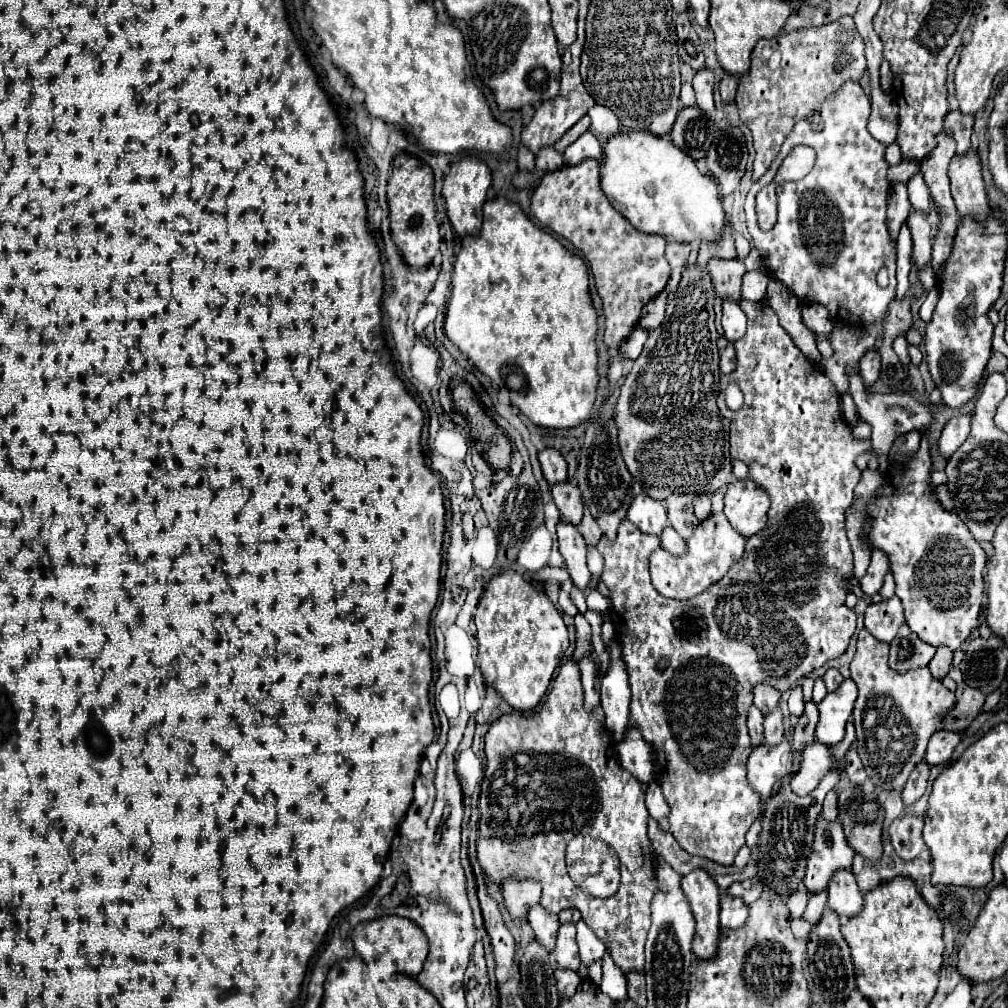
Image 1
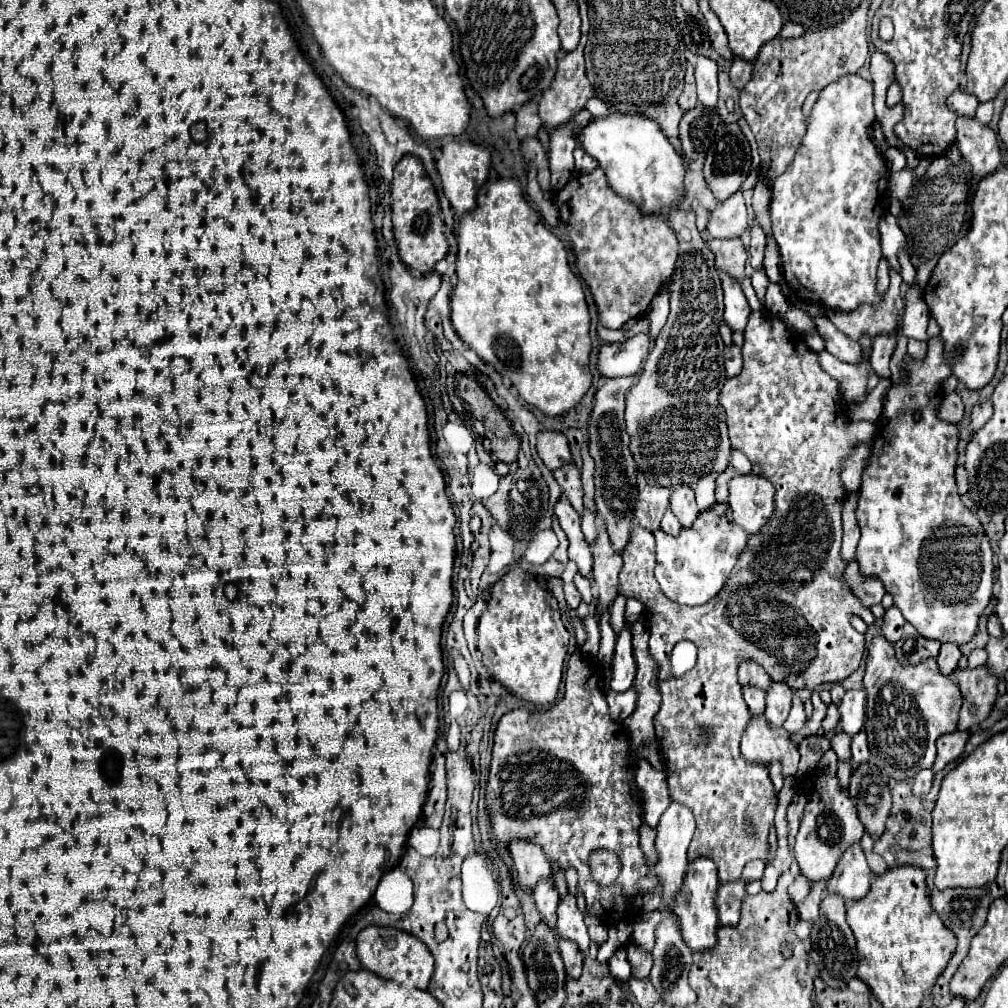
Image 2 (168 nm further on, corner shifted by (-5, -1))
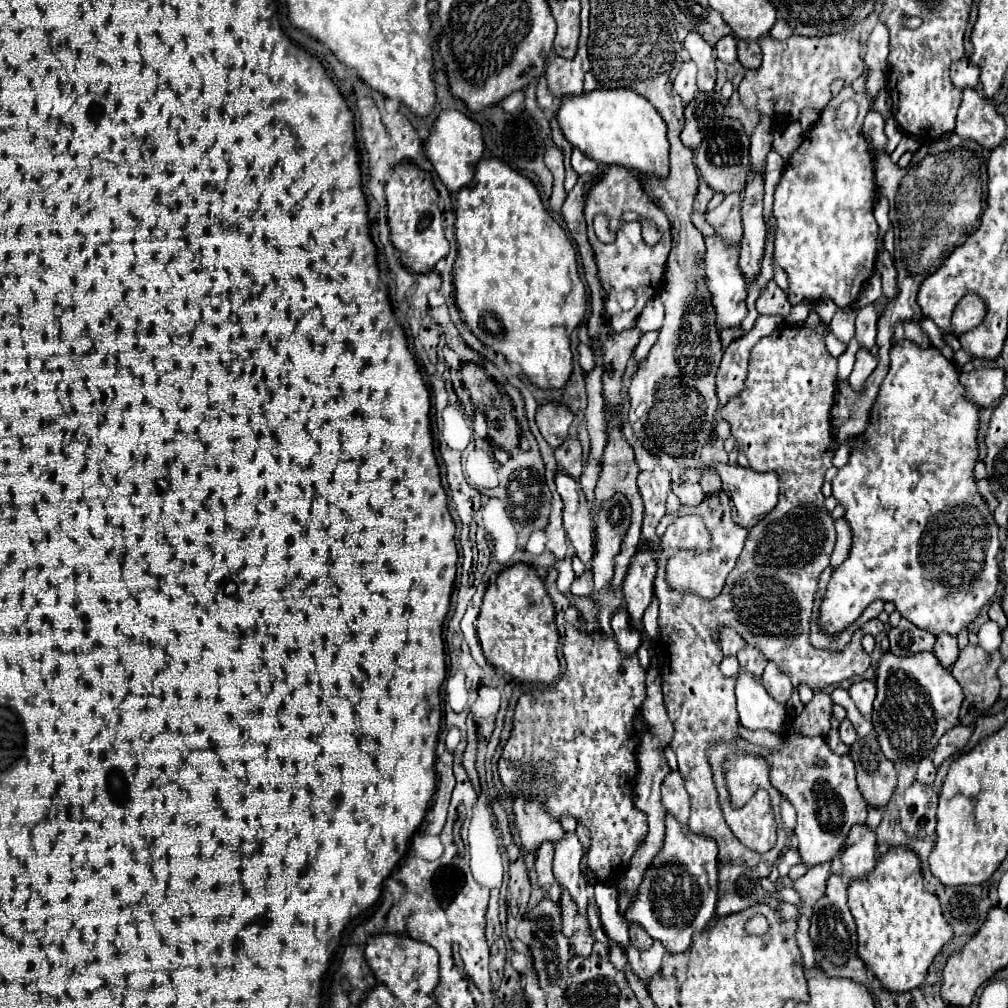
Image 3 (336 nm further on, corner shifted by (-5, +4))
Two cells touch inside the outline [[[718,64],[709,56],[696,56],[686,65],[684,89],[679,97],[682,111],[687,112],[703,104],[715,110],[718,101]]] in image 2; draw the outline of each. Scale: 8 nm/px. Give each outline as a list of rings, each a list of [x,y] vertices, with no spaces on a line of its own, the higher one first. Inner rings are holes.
[[[709,56],[694,58],[694,77],[696,79],[696,94],[698,104],[715,110],[718,101],[718,64]]]
[[[690,62],[686,65],[686,73],[684,78],[684,89],[679,97],[679,105],[682,111],[687,112],[698,105],[698,97],[696,94],[696,79],[694,77],[695,63]]]

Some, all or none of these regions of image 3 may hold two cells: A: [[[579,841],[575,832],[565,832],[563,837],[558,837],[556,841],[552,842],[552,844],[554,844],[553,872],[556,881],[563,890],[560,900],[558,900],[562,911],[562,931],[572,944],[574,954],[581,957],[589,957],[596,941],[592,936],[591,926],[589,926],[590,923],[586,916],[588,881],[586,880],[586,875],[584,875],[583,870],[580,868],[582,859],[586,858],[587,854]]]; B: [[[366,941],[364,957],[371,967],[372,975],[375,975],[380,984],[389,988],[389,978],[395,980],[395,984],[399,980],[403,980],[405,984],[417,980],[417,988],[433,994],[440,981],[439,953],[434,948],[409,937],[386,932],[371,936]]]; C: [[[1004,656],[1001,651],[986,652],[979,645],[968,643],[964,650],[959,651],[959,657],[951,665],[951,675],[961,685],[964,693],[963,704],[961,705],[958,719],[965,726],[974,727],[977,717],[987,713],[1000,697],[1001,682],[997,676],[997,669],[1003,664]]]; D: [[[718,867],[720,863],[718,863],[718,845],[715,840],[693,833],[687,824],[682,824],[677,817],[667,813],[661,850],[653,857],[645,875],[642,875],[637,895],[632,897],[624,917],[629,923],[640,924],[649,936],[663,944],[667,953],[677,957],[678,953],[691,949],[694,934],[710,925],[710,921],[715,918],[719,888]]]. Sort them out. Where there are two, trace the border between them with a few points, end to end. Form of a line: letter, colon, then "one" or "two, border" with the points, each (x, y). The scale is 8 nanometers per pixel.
A: two, border (563, 890), (566, 889), (568, 891), (578, 911), (585, 915)
B: one
C: one
D: one

